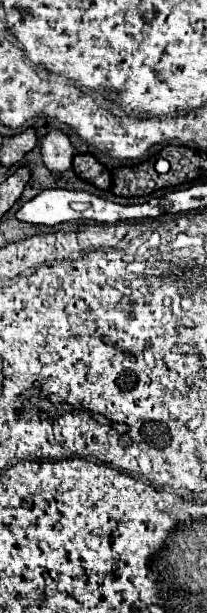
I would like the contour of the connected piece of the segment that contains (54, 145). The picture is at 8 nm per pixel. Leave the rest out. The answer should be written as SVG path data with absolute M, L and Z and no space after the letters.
M51 130L47 136L41 138L41 156L43 164L51 172L65 172L71 168L73 160L73 146L69 138L61 130Z

